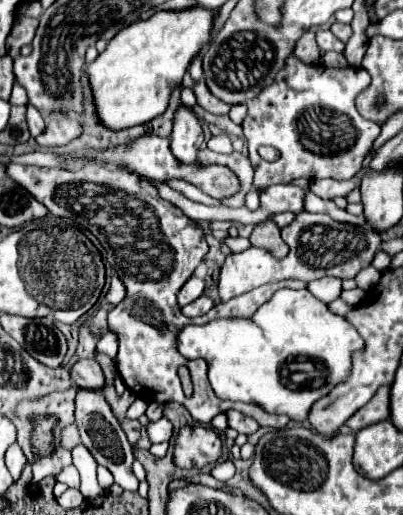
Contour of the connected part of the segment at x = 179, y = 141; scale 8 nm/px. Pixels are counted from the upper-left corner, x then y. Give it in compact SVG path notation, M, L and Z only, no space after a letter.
M179 107L173 123L171 153L183 165L191 165L203 143L203 129L189 107Z

